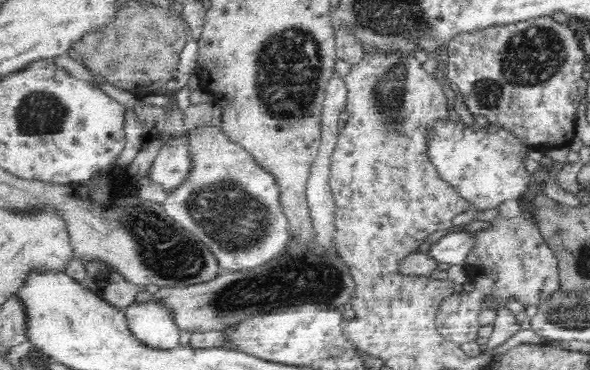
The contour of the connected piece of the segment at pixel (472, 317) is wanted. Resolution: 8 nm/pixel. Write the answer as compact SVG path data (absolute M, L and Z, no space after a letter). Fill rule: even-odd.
M519 200L502 203L498 206L498 215L487 221L488 229L474 232L474 245L464 265L474 290L460 299L460 307L464 307L468 315L442 315L442 303L436 313L436 329L449 342L460 346L477 339L482 297L509 297L525 307L539 306L559 288L557 255L546 244L537 222L532 216L524 215L521 204Z

